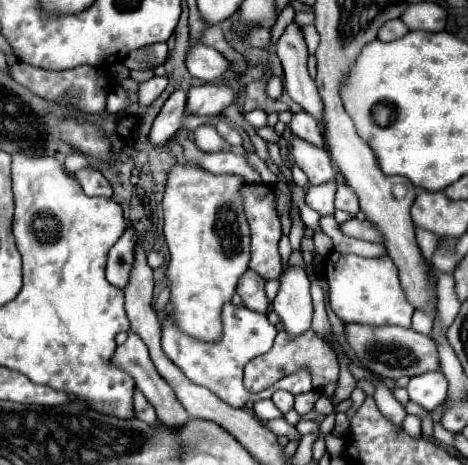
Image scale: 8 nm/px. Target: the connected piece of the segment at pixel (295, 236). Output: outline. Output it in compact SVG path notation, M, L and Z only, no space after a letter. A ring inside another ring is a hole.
M300 215L292 217L292 231L290 231L290 243L294 251L300 251L300 239L304 235L304 223L300 219Z

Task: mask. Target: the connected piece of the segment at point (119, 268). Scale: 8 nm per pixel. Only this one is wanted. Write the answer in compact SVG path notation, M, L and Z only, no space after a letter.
M128 223L122 237L114 243L114 247L108 253L108 265L106 265L106 279L118 289L126 289L130 281L130 271L134 267L134 251L138 243L138 233Z

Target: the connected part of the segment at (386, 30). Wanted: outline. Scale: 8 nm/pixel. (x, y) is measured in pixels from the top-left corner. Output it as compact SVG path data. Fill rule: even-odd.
M396 19L396 21L386 23L386 25L380 29L378 39L382 39L382 41L392 41L392 39L398 39L398 37L406 35L408 31L410 31L410 29L408 29L400 19Z

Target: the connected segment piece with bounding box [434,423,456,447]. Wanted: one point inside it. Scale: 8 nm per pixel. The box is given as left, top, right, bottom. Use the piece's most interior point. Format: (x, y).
(442, 436)

